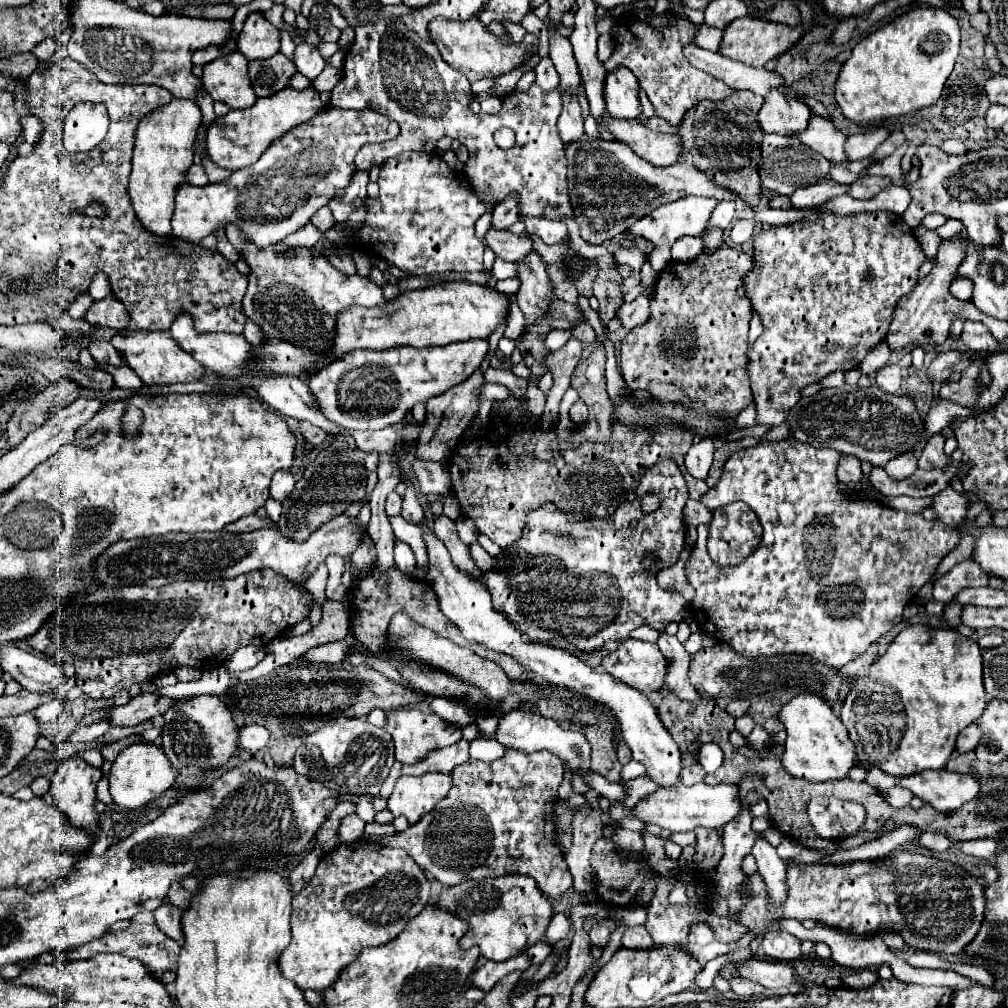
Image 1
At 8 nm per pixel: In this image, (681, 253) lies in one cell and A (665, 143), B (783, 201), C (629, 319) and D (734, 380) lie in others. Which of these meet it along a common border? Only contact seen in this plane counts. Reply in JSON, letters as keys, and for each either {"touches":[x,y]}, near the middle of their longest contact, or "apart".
{"A":"apart","B":"apart","C":"apart","D":{"touches":[688,260]}}

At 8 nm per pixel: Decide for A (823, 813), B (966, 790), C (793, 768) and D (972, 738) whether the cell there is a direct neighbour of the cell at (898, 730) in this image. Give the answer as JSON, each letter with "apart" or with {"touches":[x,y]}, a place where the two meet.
{"A":"apart","B":{"touches":[921,771]},"C":{"touches":[849,736]},"D":{"touches":[959,733]}}

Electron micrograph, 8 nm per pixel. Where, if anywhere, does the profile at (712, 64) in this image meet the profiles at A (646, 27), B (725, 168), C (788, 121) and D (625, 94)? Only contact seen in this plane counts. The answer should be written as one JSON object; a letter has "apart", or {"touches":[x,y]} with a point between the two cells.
{"A":{"touches":[701,69]},"B":{"touches":[750,90]},"C":{"touches":[780,91]},"D":"apart"}

